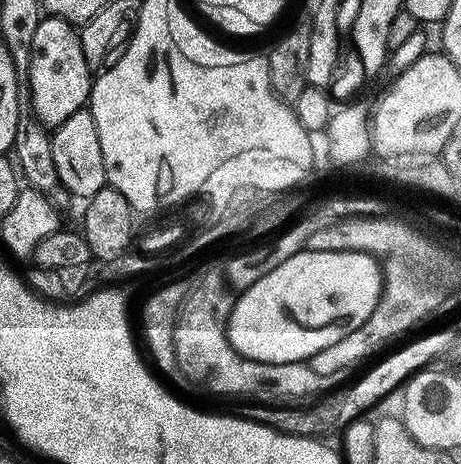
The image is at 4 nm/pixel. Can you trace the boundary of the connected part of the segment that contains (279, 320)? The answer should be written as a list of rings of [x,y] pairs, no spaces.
[[[303,250],[294,254],[235,297],[226,325],[229,342],[234,350],[258,362],[311,361],[318,350],[342,342],[374,314],[386,279],[379,263],[371,252]]]

